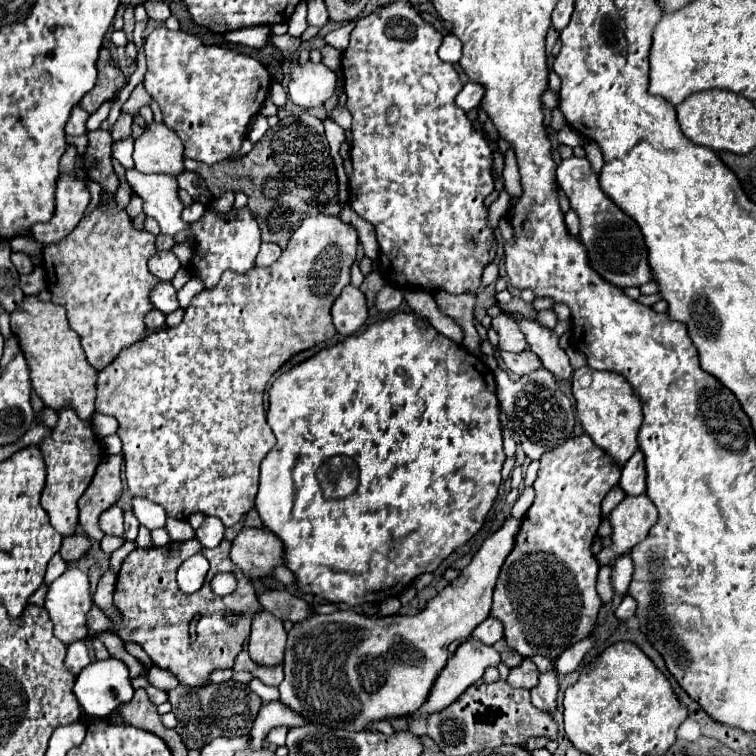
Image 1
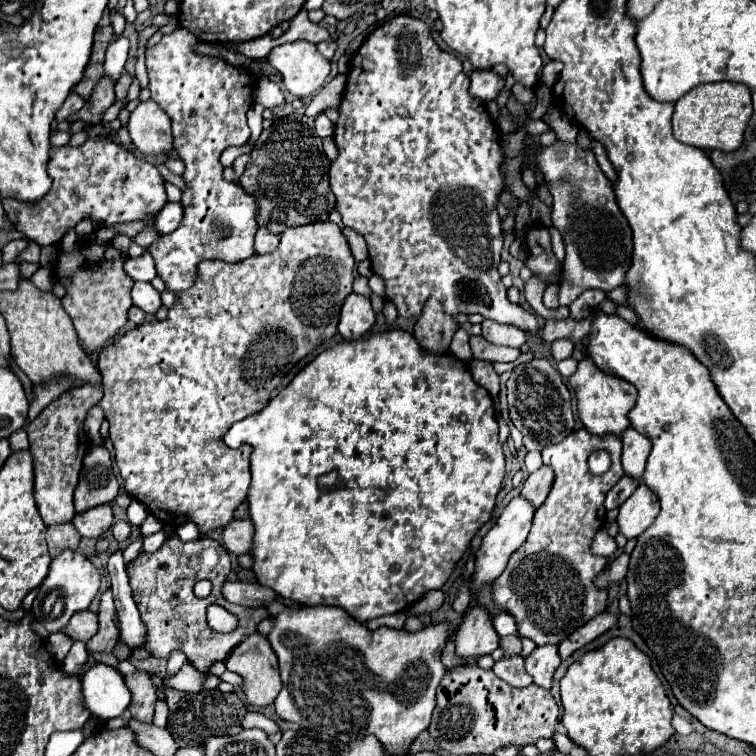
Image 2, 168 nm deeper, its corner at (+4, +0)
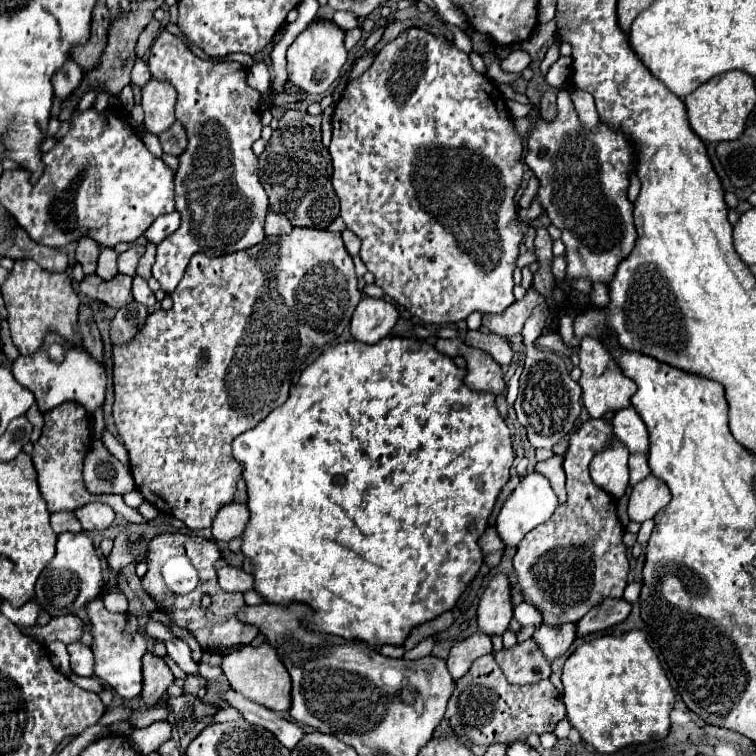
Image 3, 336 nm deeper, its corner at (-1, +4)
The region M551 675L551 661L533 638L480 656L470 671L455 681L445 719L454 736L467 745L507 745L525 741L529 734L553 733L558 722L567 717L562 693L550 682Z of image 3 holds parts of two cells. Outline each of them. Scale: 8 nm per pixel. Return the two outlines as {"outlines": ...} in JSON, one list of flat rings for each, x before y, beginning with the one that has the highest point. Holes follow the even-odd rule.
{"outlines":[[[533,638,493,653,510,684,531,685,552,675,551,661]],[[493,654,480,656,470,671,455,681,455,688,448,701,445,719,467,745,507,745,525,741,529,734,553,733,560,720,566,717,562,693,549,679,531,685,514,685,503,676]]]}

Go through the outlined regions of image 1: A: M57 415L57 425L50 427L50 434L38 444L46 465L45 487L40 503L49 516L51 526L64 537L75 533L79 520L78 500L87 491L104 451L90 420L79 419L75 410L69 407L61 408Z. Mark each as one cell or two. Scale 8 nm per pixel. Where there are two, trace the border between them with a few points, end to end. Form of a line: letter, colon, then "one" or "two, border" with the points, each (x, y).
A: one

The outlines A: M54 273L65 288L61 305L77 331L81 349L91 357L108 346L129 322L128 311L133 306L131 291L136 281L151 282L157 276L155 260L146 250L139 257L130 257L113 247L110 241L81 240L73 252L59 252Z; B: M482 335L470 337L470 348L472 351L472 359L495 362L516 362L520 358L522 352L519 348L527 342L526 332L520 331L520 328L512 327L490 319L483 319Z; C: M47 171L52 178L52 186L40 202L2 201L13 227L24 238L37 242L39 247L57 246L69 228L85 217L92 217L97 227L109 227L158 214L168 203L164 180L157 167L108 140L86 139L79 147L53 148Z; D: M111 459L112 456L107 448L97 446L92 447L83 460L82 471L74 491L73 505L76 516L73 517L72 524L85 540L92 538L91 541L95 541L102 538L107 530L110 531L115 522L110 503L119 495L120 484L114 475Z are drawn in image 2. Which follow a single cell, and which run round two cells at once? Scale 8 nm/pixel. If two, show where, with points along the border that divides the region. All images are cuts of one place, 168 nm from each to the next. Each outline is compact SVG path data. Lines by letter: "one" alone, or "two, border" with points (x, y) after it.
A: two, border (130, 257), (125, 262), (123, 268), (131, 278), (136, 280)
B: two, border (481, 335), (494, 344), (518, 348)
C: one
D: two, border (109, 504), (102, 503), (76, 514)

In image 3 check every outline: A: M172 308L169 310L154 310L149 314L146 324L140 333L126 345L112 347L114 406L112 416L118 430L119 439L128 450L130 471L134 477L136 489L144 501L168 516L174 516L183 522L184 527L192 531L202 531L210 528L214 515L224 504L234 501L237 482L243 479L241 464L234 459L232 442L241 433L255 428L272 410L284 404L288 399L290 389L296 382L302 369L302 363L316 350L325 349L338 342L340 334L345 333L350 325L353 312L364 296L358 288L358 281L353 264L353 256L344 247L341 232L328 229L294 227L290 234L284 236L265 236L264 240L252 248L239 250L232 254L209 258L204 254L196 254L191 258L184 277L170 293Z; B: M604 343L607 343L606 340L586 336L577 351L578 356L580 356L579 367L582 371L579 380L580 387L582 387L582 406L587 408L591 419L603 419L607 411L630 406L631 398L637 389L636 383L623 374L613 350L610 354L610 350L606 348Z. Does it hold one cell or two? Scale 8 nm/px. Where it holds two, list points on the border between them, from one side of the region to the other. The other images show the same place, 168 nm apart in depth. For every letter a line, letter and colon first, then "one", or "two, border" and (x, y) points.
A: one
B: one

